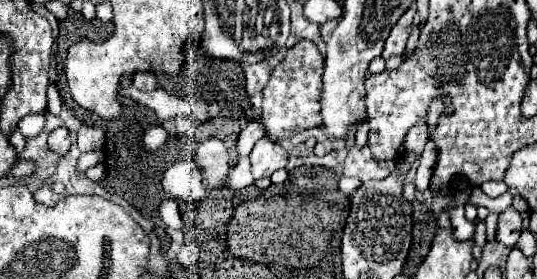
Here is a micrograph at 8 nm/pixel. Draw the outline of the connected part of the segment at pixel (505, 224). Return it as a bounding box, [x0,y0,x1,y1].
[497,206,521,246]

